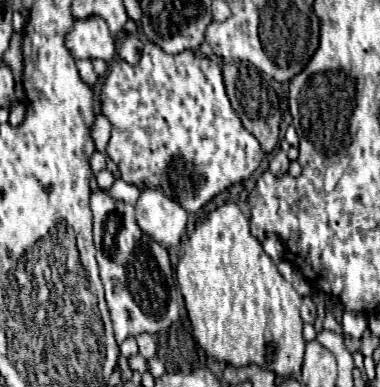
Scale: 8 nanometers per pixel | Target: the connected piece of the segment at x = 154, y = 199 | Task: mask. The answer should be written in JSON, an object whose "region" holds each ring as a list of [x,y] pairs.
{"region":[[[142,189],[136,203],[136,221],[138,227],[154,241],[166,247],[176,247],[186,235],[188,213],[160,191]]]}

